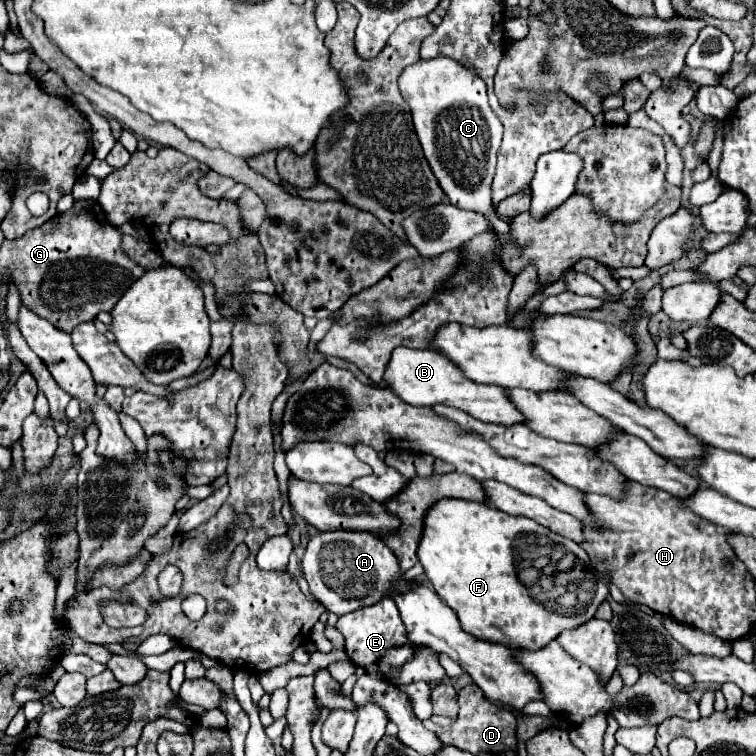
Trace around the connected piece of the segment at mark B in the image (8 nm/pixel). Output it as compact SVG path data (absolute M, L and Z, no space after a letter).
M394 348L392 358L384 372L384 380L390 382L390 390L394 390L400 398L404 398L404 402L412 406L446 404L446 406L460 408L482 422L500 424L500 426L514 426L514 424L524 422L522 412L508 398L506 388L484 386L484 384L472 382L468 376L464 376L462 370L456 368L454 362L450 362L444 354L434 352L434 350Z

